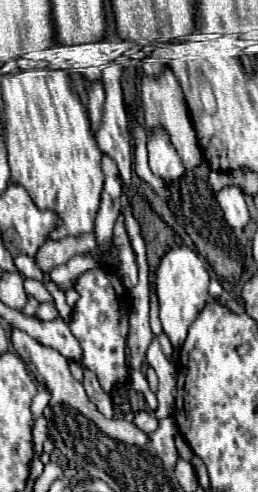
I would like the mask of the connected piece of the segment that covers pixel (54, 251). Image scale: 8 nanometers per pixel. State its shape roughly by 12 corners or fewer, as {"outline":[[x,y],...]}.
{"outline":[[95,235],[45,243],[35,265],[49,273],[73,255],[91,251]]}

